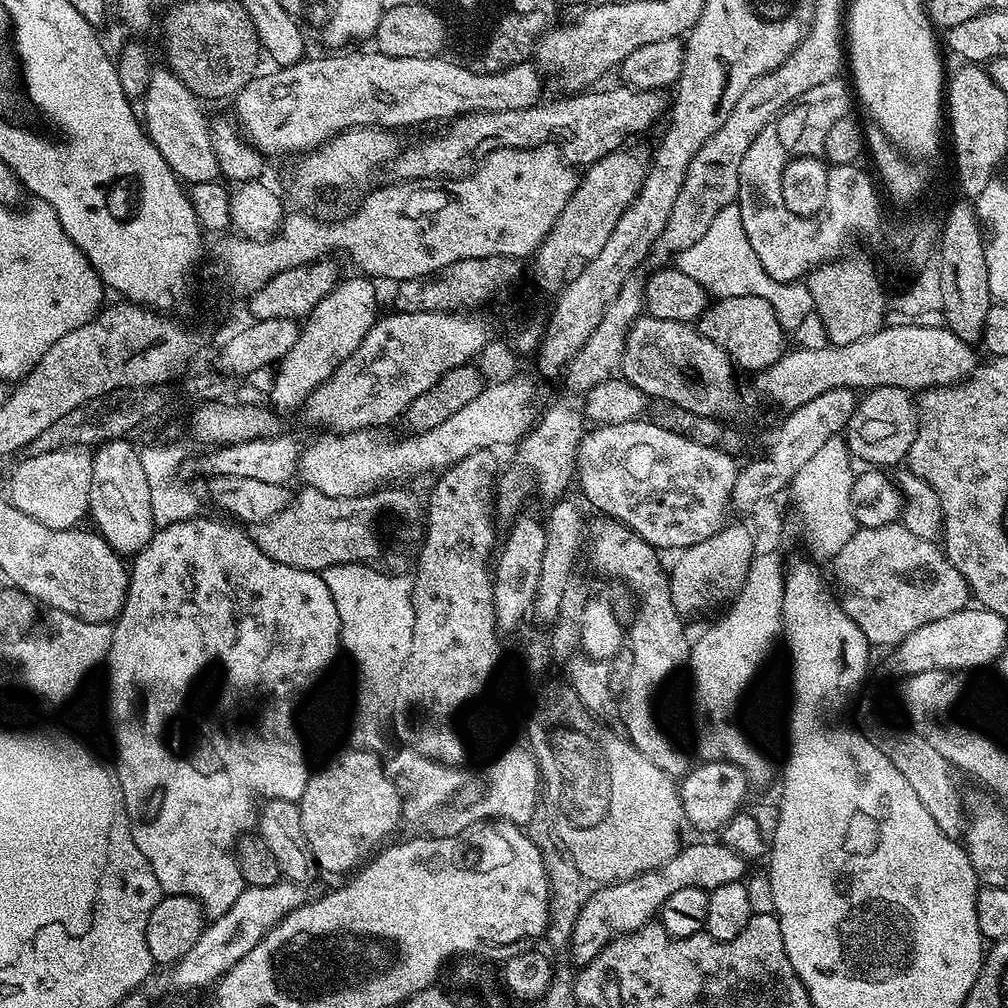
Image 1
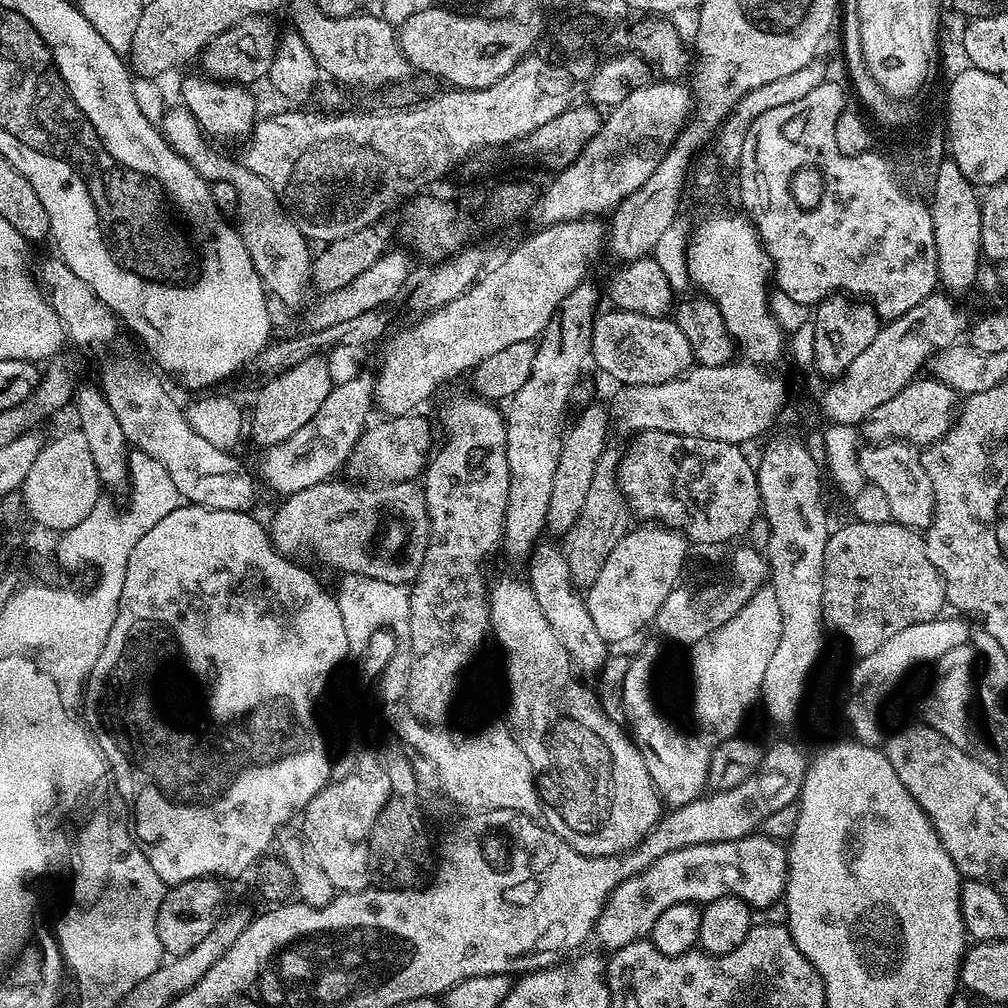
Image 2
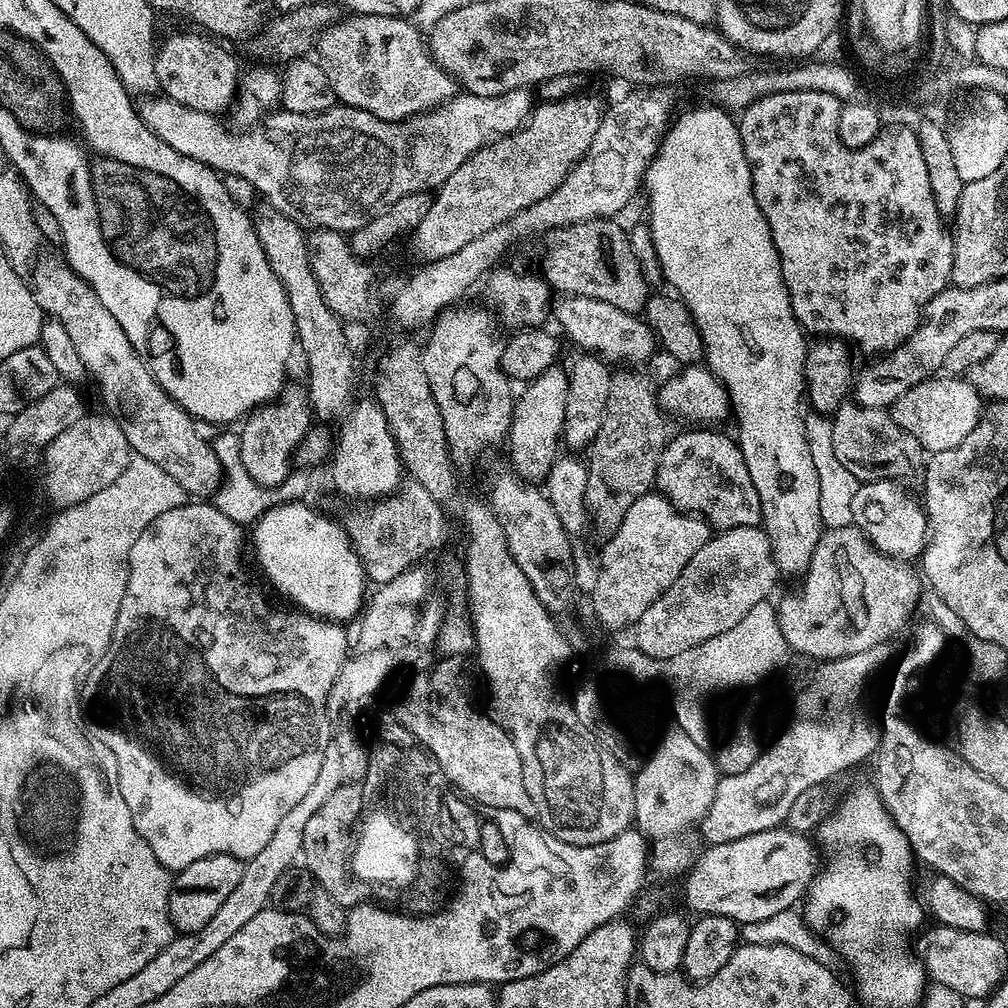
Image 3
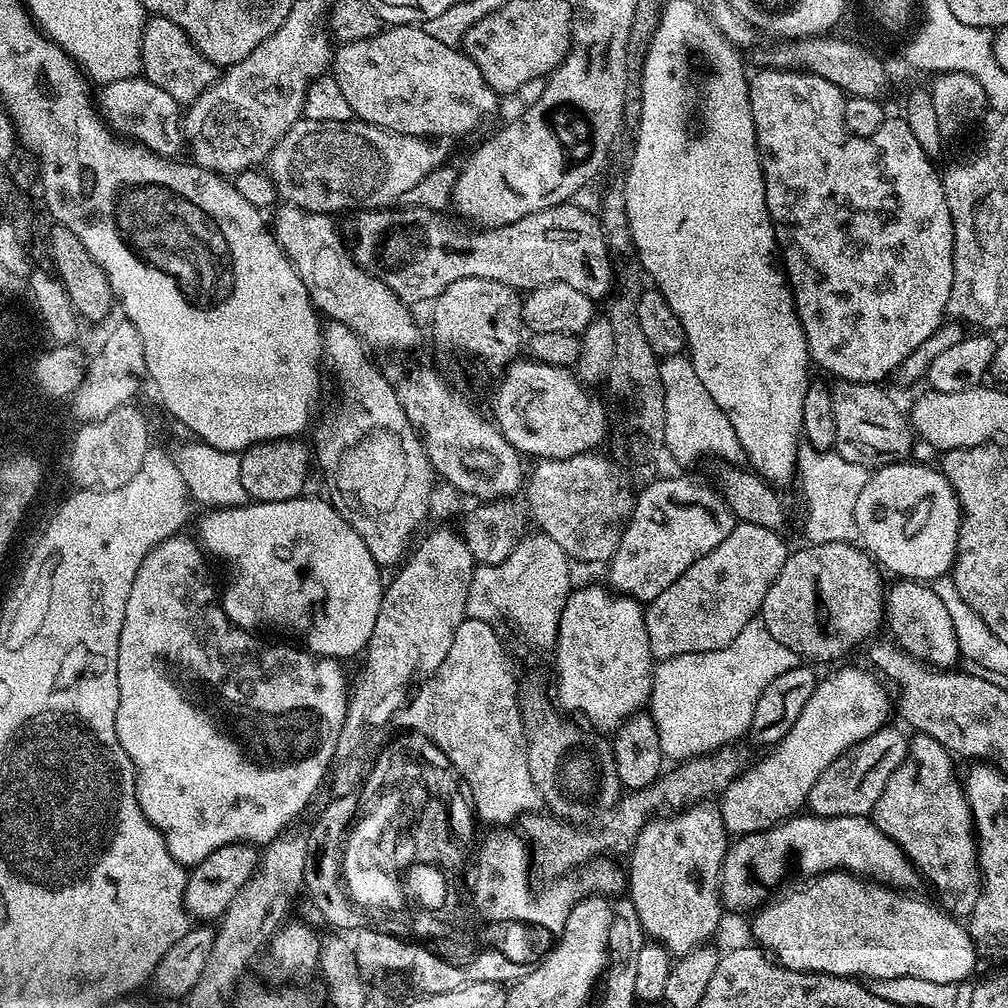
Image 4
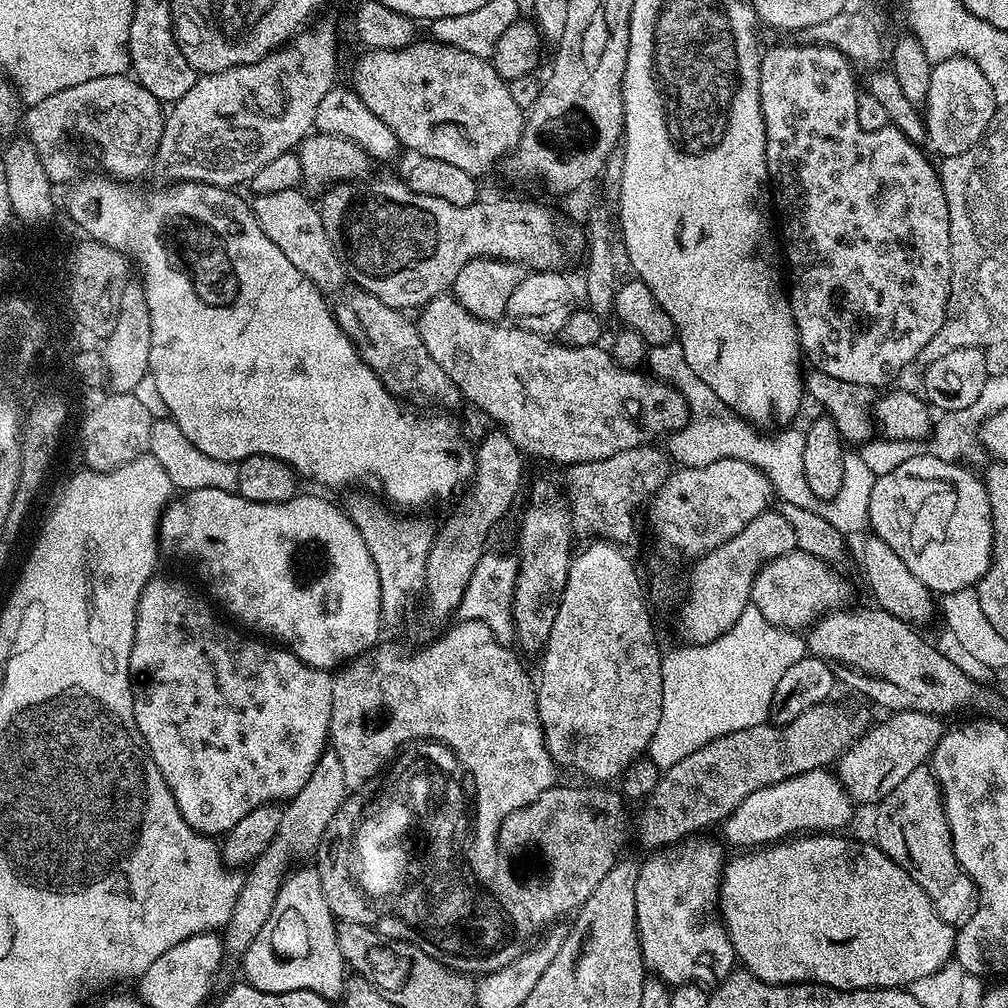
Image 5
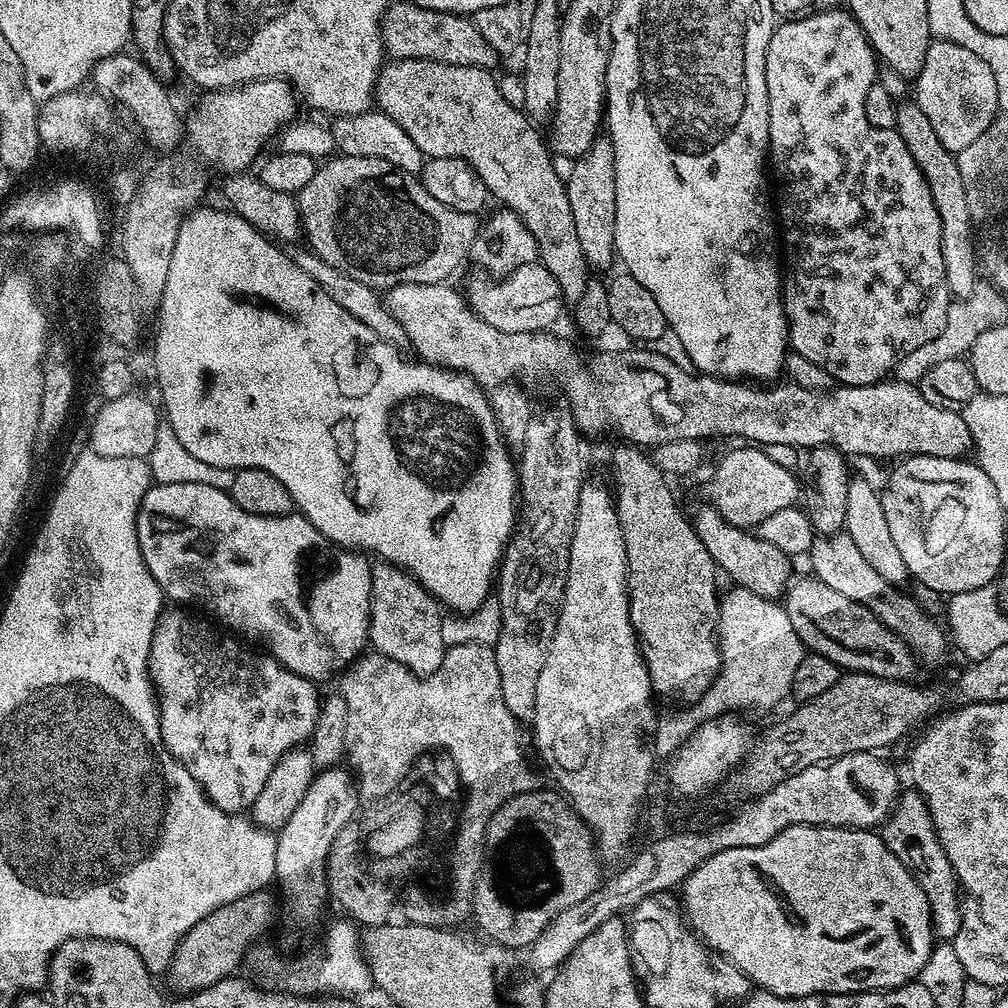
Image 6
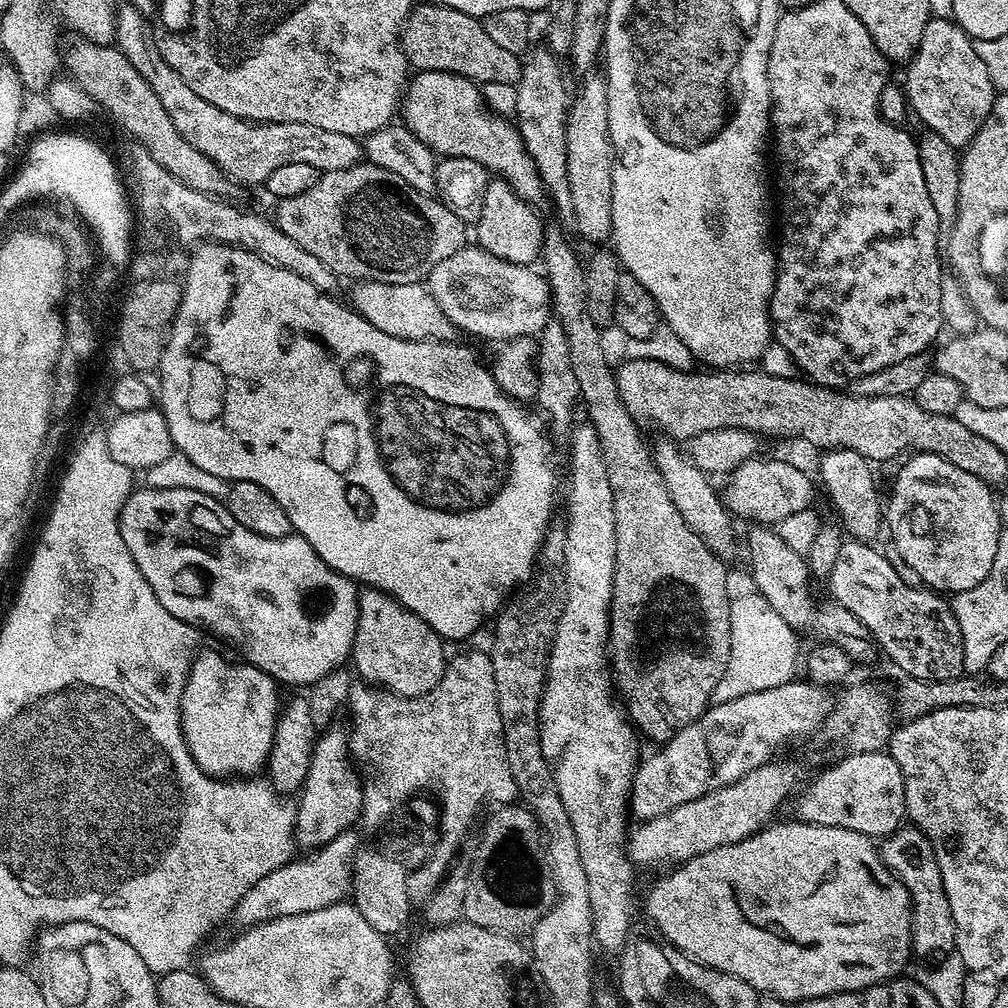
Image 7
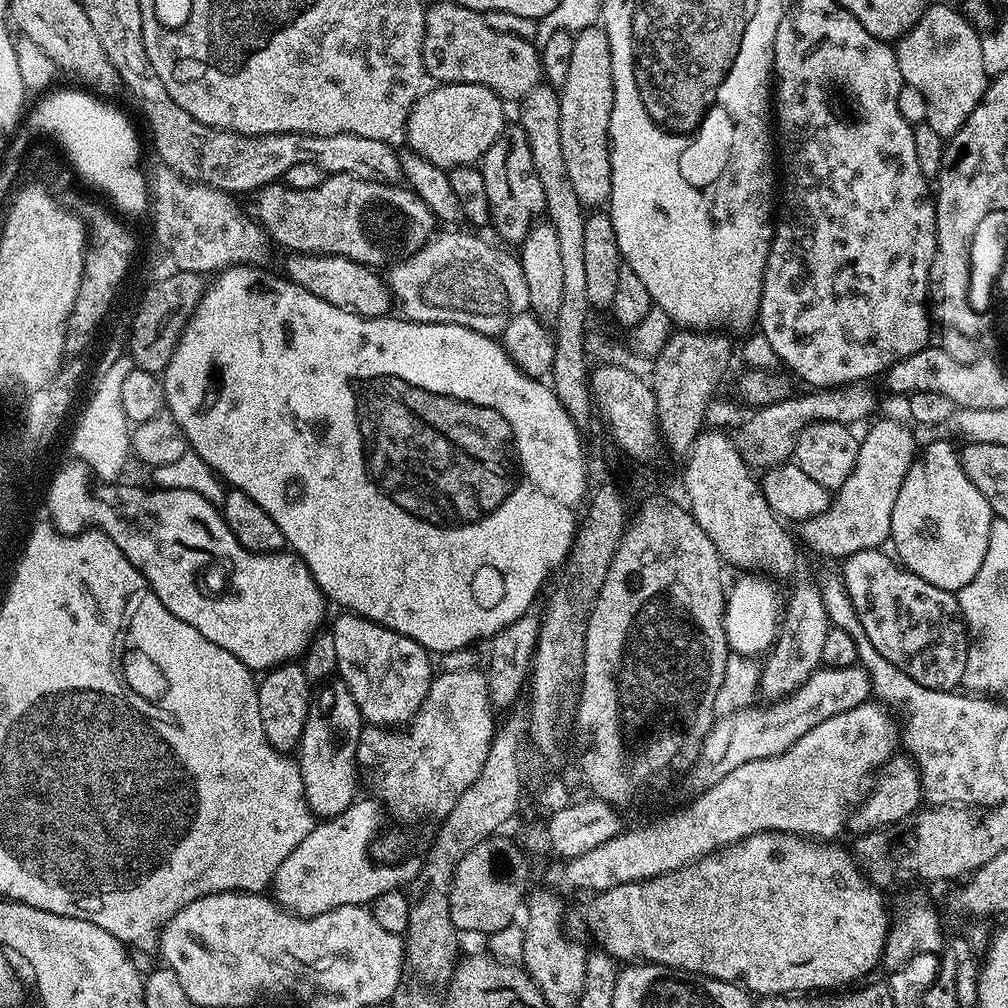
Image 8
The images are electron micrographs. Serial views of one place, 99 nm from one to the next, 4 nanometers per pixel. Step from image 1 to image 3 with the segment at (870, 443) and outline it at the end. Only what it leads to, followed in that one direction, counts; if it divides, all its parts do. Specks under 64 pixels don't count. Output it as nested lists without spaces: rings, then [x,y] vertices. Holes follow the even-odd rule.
[[[940,374],[906,390],[902,398],[893,402],[890,411],[894,422],[898,422],[898,426],[902,426],[906,434],[914,434],[925,453],[931,454],[950,450],[950,446],[958,446],[958,442],[962,442],[962,438],[966,438],[970,430],[974,430],[974,426],[980,421],[982,397],[967,378],[956,374]]]

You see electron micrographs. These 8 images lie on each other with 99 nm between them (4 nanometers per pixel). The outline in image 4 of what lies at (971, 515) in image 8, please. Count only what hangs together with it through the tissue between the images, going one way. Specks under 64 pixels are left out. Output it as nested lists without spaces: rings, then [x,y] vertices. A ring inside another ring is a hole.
[[[893,462],[877,467],[858,494],[854,518],[863,547],[881,569],[923,582],[951,573],[962,513],[956,491],[939,467],[931,468],[928,462]]]

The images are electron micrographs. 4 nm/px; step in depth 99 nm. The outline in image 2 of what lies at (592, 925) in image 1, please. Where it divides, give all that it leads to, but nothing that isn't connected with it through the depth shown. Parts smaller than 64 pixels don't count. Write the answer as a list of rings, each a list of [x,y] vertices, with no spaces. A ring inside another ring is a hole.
[[[767,834],[686,846],[658,858],[649,868],[626,878],[626,882],[612,891],[596,920],[594,940],[607,950],[630,946],[635,940],[651,937],[658,917],[669,906],[679,904],[703,906],[718,898],[733,896],[752,910],[771,908],[783,897],[787,881],[788,853],[785,845]]]

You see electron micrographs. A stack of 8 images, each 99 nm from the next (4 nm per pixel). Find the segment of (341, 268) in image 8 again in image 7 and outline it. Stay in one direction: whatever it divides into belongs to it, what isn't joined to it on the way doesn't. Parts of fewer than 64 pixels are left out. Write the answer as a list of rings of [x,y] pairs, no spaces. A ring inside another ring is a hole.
[[[361,280],[351,287],[351,307],[358,313],[359,319],[370,322],[370,326],[391,336],[400,336],[404,340],[430,339],[448,342],[453,339],[454,325],[423,283],[391,284],[378,280]]]

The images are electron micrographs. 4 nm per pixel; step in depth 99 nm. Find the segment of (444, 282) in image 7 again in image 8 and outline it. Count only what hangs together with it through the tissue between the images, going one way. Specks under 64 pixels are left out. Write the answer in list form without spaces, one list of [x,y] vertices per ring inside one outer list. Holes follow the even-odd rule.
[[[444,230],[439,234],[433,235],[432,239],[428,243],[424,244],[416,253],[412,256],[405,256],[403,260],[397,260],[395,264],[391,265],[386,272],[386,283],[388,289],[392,292],[392,299],[398,305],[399,315],[403,319],[414,324],[457,324],[463,328],[469,328],[475,332],[480,332],[484,336],[491,336],[493,338],[499,337],[501,332],[507,326],[511,320],[518,315],[527,313],[530,308],[530,290],[526,286],[526,278],[522,274],[522,266],[519,259],[515,255],[512,256],[508,252],[499,252],[496,248],[491,248],[484,240],[479,240],[476,235],[471,231],[468,232],[452,232],[456,230]]]

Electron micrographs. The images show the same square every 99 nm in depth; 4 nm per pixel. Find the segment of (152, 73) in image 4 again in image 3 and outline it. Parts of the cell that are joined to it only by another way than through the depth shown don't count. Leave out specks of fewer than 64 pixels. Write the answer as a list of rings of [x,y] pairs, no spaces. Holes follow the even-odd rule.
[[[191,31],[176,32],[164,41],[159,41],[154,62],[154,70],[160,83],[159,91],[169,100],[190,106],[190,110],[213,114],[224,111],[227,113],[233,107],[240,91],[242,67],[240,68],[239,62],[224,49],[227,47],[223,43],[199,31]]]

